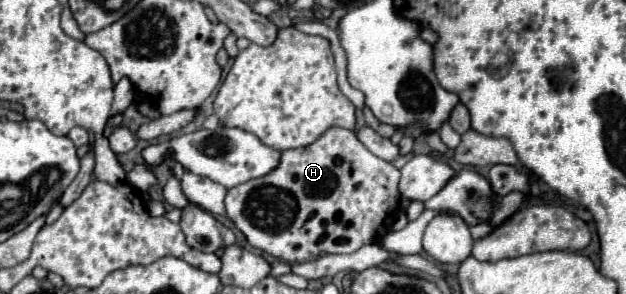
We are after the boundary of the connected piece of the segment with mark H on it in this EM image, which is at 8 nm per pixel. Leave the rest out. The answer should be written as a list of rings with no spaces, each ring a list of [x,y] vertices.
[[[332,127],[312,145],[284,151],[282,163],[270,171],[270,175],[230,189],[226,195],[226,211],[228,219],[234,221],[252,247],[258,247],[286,263],[304,263],[322,253],[354,253],[362,245],[378,243],[392,229],[398,215],[398,181],[400,171],[392,163],[370,153],[358,141],[354,131]]]

